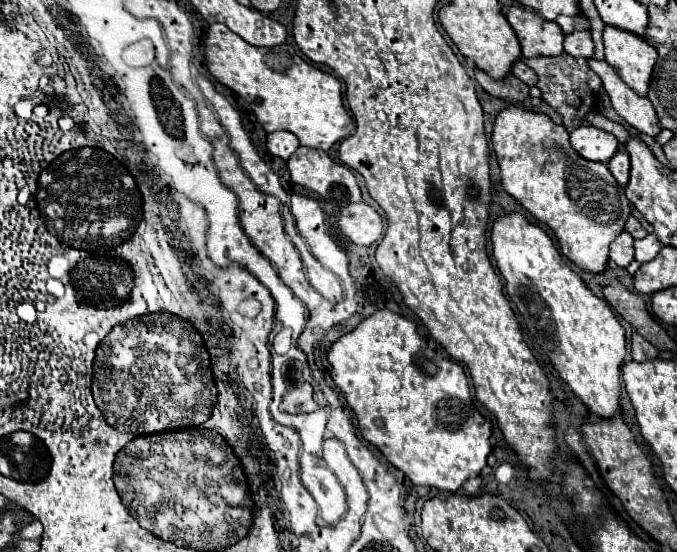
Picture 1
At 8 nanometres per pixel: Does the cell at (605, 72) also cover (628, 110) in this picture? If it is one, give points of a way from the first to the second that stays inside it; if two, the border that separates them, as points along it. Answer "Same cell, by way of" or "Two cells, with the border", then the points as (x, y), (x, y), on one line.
Same cell, by way of (617, 92)

